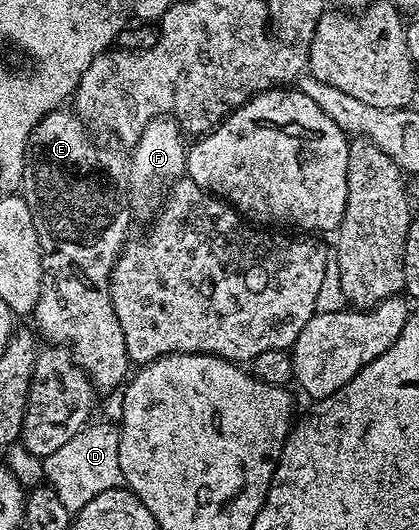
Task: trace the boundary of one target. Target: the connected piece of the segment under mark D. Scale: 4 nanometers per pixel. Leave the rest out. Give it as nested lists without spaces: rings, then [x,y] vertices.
[[[107,421],[94,424],[89,424],[42,461],[45,475],[43,478],[71,513],[83,509],[101,492],[121,488],[124,483],[119,457],[121,428]]]

